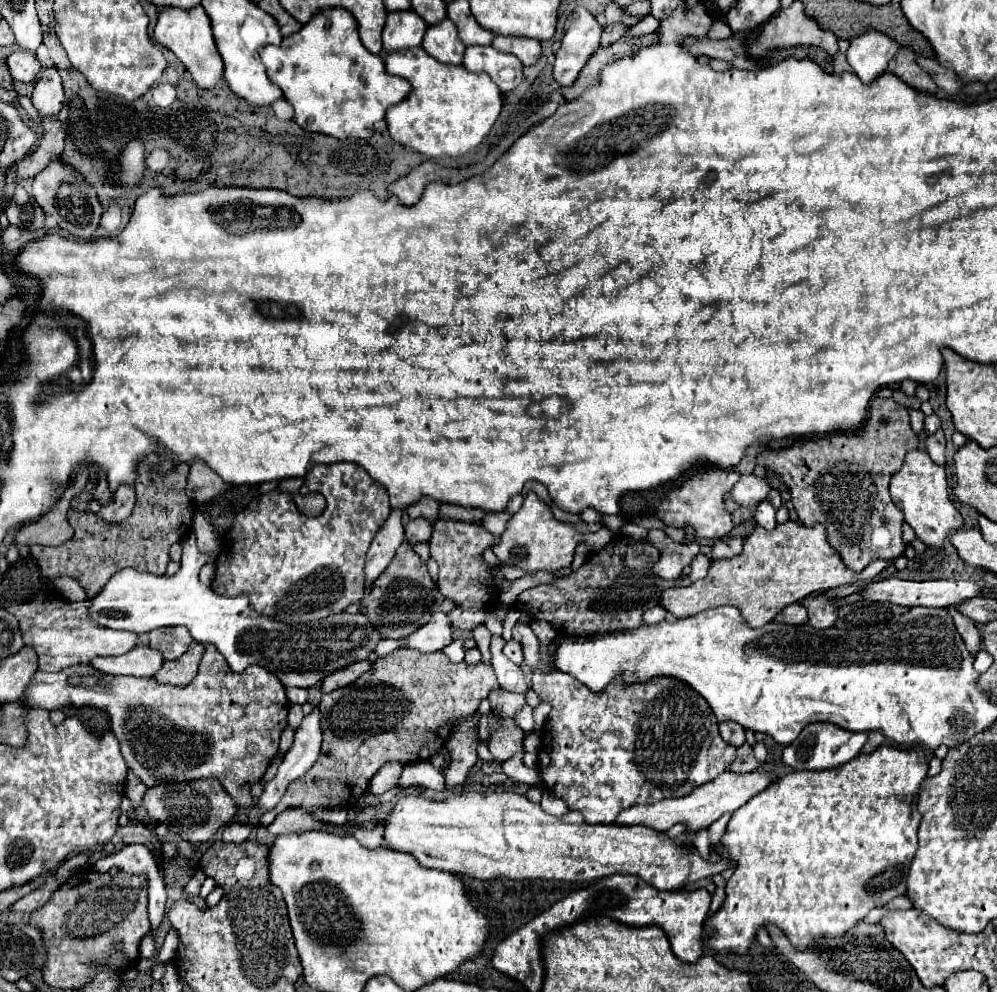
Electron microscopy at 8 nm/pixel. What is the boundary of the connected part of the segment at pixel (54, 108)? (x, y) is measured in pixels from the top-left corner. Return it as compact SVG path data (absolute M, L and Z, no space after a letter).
M49 66L41 72L41 78L35 82L31 102L41 112L41 116L57 116L59 114L59 110L65 102L65 92L63 92L61 78L53 66Z

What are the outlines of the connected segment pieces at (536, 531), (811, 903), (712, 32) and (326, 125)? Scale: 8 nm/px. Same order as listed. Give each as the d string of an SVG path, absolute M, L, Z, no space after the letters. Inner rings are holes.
M529 492L523 500L521 510L509 518L507 528L501 534L501 540L493 546L493 552L503 566L517 566L525 572L537 572L537 570L551 570L553 572L553 570L567 568L571 564L573 554L575 554L575 546L581 540L585 540L585 544L589 548L601 548L601 546L609 544L611 534L605 528L601 528L597 534L579 534L569 524L559 522L551 514L549 506L535 492ZM591 536L597 536L597 540L591 540Z
M879 746L871 754L859 754L853 762L833 770L801 770L775 780L769 788L741 806L729 820L715 852L735 862L735 872L725 886L725 902L705 920L705 944L723 960L731 954L745 956L757 940L757 930L775 924L797 950L811 950L821 940L837 940L851 930L869 910L903 896L907 874L917 851L917 794L927 776L927 760L921 748L897 750Z
M715 20L713 24L711 24L711 28L709 28L709 38L715 38L715 40L721 40L721 38L729 38L733 32L731 32L731 28L723 22L723 20Z
M345 8L323 10L311 18L297 34L283 38L279 46L265 46L261 50L261 60L267 68L269 80L283 90L287 102L295 108L293 120L303 130L327 134L333 138L371 138L373 124L383 120L387 108L399 104L411 92L407 80L391 76L385 70L381 54L369 54L369 50L361 46L361 38L357 38L357 22Z

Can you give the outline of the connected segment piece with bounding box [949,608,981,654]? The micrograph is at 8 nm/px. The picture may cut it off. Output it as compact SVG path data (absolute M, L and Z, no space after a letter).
M949 608L949 614L953 616L953 622L955 622L955 626L957 626L957 630L959 630L959 634L961 634L961 638L963 638L963 642L967 646L967 650L971 654L977 654L981 650L981 634L979 634L977 624L973 620L965 618L963 614L959 614L957 610Z

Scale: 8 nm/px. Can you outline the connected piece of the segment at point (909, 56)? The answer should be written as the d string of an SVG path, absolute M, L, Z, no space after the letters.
M901 46L895 54L895 58L889 62L889 72L893 72L901 80L905 80L909 86L913 86L921 92L935 94L937 86L935 86L933 78L929 78L929 74L925 74L925 70L921 70L921 66L917 64L915 58L917 58L917 54L911 46Z

